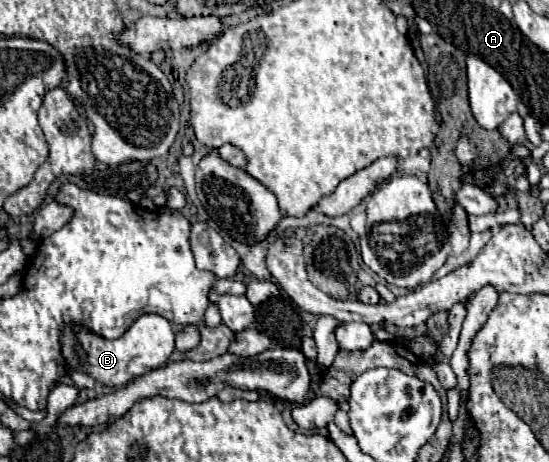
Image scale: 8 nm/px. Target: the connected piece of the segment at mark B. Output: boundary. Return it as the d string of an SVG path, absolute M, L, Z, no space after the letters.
M141 315L119 339L97 337L97 333L89 333L85 327L65 325L61 329L61 355L73 371L91 375L95 381L107 387L127 385L135 377L157 369L167 363L169 355L175 349L175 333L167 319L161 315Z

